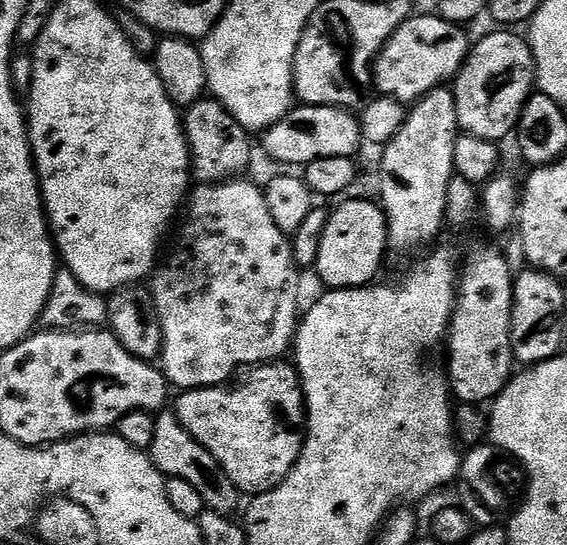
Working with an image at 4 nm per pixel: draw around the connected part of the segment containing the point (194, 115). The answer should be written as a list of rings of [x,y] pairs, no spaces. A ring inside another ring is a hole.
[[[206,98],[184,109],[183,127],[189,142],[191,176],[197,184],[226,184],[246,175],[253,160],[250,133],[229,113],[219,101]]]

